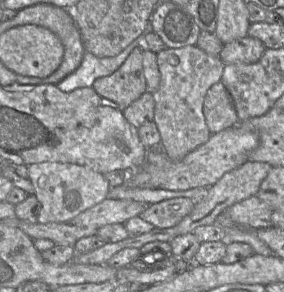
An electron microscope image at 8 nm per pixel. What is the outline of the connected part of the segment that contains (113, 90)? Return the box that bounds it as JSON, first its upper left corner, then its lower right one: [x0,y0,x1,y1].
[92,46,147,112]

